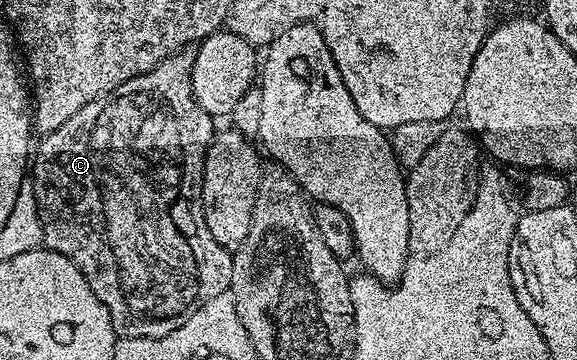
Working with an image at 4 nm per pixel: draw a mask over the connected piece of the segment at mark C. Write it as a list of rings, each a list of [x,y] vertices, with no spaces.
[[[184,45],[181,49],[162,58],[148,73],[131,77],[123,81],[113,93],[92,101],[82,107],[79,113],[66,123],[62,123],[52,133],[45,133],[39,138],[40,150],[35,150],[34,164],[30,169],[30,184],[40,212],[40,225],[44,229],[43,244],[55,253],[61,253],[71,259],[82,271],[86,283],[90,283],[90,291],[98,295],[98,299],[110,311],[112,326],[116,328],[117,338],[122,337],[165,337],[170,335],[184,322],[183,314],[198,311],[210,299],[224,297],[232,287],[233,254],[210,235],[210,227],[206,227],[204,204],[202,203],[202,183],[204,182],[204,157],[208,154],[208,146],[214,136],[214,119],[194,99],[192,90],[192,68],[196,58],[196,45]]]

